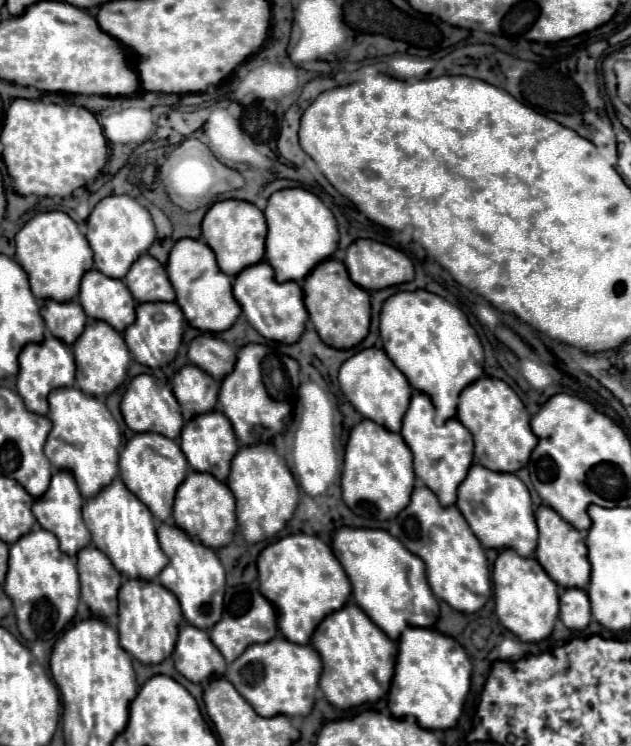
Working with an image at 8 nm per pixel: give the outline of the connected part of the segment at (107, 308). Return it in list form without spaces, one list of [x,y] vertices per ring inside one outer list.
[[[97,269],[83,275],[79,303],[91,319],[101,319],[119,333],[123,333],[135,319],[137,301],[125,283],[121,279],[107,277]]]

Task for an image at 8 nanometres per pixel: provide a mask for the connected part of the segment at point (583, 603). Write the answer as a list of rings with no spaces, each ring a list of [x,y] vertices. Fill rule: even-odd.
[[[565,589],[561,593],[561,611],[559,617],[569,629],[585,629],[591,621],[589,611],[589,597],[585,595],[585,589]]]

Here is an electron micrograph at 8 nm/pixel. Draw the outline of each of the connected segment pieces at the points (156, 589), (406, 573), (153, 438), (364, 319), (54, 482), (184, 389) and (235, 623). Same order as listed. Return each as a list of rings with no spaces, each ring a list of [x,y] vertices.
[[[127,579],[119,589],[119,643],[141,663],[161,663],[173,653],[177,627],[183,621],[177,597],[149,579]]]
[[[339,527],[333,531],[333,553],[343,563],[359,607],[395,641],[405,627],[433,627],[439,603],[425,583],[425,563],[383,529]]]
[[[137,433],[127,441],[119,455],[119,477],[159,521],[169,521],[173,511],[175,491],[185,479],[189,463],[177,441],[159,433]]]
[[[331,257],[319,263],[303,279],[303,295],[305,295],[305,307],[309,311],[309,319],[313,321],[317,333],[327,345],[337,349],[349,349],[365,339],[371,321],[369,293],[349,279],[349,273],[341,261]]]
[[[57,471],[51,477],[49,489],[35,499],[33,503],[33,515],[37,517],[39,525],[45,527],[47,531],[53,531],[61,543],[61,551],[65,551],[67,555],[75,555],[81,547],[87,547],[91,541],[89,529],[85,527],[83,519],[81,519],[81,507],[83,507],[83,495],[77,489],[77,483],[73,479],[73,475],[69,471]]]
[[[185,365],[185,367],[181,367],[181,369],[173,375],[171,385],[173,385],[173,393],[175,393],[175,397],[177,397],[179,405],[181,405],[181,413],[183,413],[183,417],[185,417],[187,421],[189,421],[193,415],[201,415],[201,413],[205,413],[205,411],[211,411],[211,409],[215,407],[215,403],[217,403],[217,379],[211,377],[209,373],[201,371],[201,369],[195,367],[195,365]]]
[[[255,583],[227,587],[223,617],[209,631],[209,637],[213,639],[215,647],[225,655],[227,663],[233,663],[233,659],[237,659],[237,655],[241,655],[241,651],[245,651],[249,645],[265,643],[265,641],[273,639],[275,633],[277,633],[275,607],[259,593]]]

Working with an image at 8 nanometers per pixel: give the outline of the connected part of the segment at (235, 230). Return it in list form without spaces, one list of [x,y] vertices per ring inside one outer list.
[[[225,199],[217,201],[203,217],[201,231],[205,243],[213,249],[217,257],[217,265],[221,271],[225,271],[229,277],[237,275],[241,267],[249,267],[249,263],[257,263],[257,259],[263,259],[265,255],[265,235],[267,225],[263,213],[249,201],[239,199]]]

